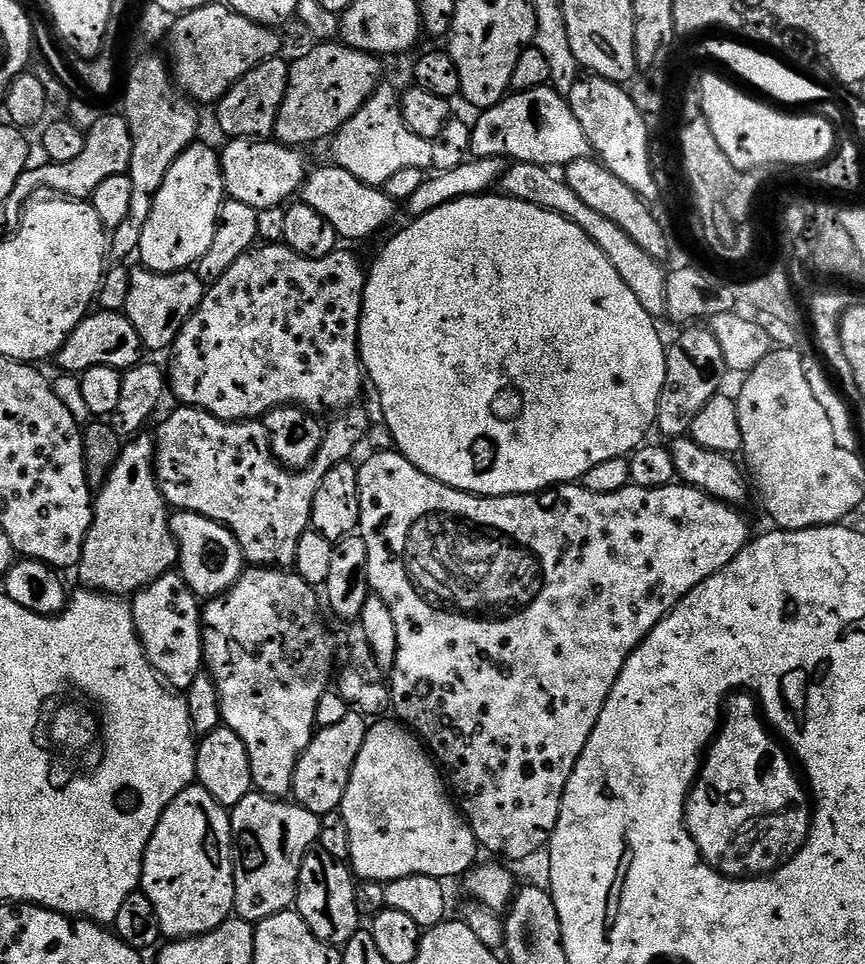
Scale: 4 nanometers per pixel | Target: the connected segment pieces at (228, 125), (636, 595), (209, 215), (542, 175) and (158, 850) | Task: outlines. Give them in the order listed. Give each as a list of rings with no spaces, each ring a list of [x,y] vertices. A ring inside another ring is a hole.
[[[284,58],[263,60],[258,67],[246,75],[227,94],[221,96],[215,109],[216,120],[228,138],[268,138],[275,133],[278,110],[284,104],[288,89],[289,61]]]
[[[396,450],[372,452],[369,457],[358,468],[358,534],[366,542],[369,589],[390,606],[394,626],[398,626],[398,654],[396,664],[390,670],[391,711],[396,711],[395,715],[419,735],[428,751],[442,765],[451,791],[457,797],[461,796],[458,807],[472,825],[477,845],[505,861],[524,860],[539,848],[541,851],[552,837],[566,782],[570,782],[570,774],[582,750],[586,750],[586,742],[602,714],[602,706],[606,706],[606,698],[610,690],[614,690],[614,682],[618,682],[618,674],[628,656],[683,596],[690,594],[690,590],[706,578],[722,571],[750,543],[748,520],[739,516],[733,505],[715,500],[700,488],[683,482],[673,482],[661,488],[629,486],[614,494],[594,494],[579,483],[569,482],[553,487],[547,493],[548,504],[543,504],[536,494],[473,496],[471,492],[460,492],[430,478]]]
[[[203,142],[190,145],[170,166],[158,194],[154,198],[154,210],[150,210],[150,218],[142,230],[138,260],[151,272],[182,272],[200,263],[200,259],[210,250],[210,242],[214,242],[214,230],[218,222],[220,206],[226,199],[224,175],[220,169],[220,152],[207,148]]]
[[[516,162],[505,167],[502,188],[514,200],[545,208],[547,212],[556,212],[570,222],[574,222],[595,242],[598,250],[607,254],[614,270],[618,270],[618,278],[622,278],[622,282],[630,286],[634,298],[642,302],[642,310],[646,310],[646,314],[654,318],[665,315],[664,277],[666,268],[663,268],[665,265],[650,254],[646,254],[646,250],[642,250],[642,246],[638,246],[638,242],[634,242],[634,238],[630,238],[630,234],[622,230],[622,226],[610,222],[610,218],[605,218],[603,214],[598,214],[598,210],[590,210],[590,206],[586,206],[586,202],[582,202],[582,198],[578,198],[578,194],[574,194],[574,190],[570,190],[570,186],[564,183],[559,175],[553,174],[540,164]]]
[[[193,786],[182,790],[166,806],[150,842],[146,846],[140,888],[154,902],[158,922],[162,926],[162,937],[169,941],[187,940],[189,936],[201,936],[213,932],[225,924],[236,907],[236,883],[232,865],[232,818],[229,809],[211,796],[206,789]]]

